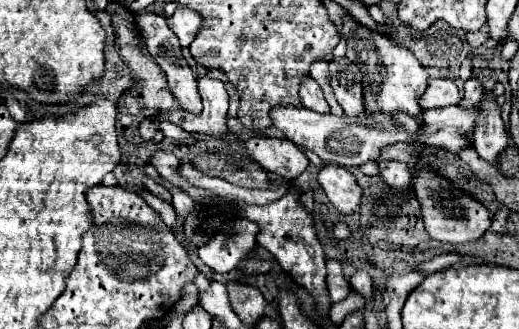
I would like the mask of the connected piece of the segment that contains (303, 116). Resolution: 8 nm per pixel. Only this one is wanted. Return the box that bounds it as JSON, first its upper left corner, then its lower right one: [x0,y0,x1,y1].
[270,106,478,166]

